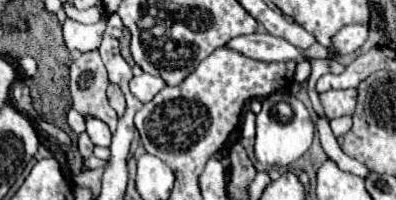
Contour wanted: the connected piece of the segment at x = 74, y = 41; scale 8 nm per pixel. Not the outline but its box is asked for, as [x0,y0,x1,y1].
[63,18,107,52]

